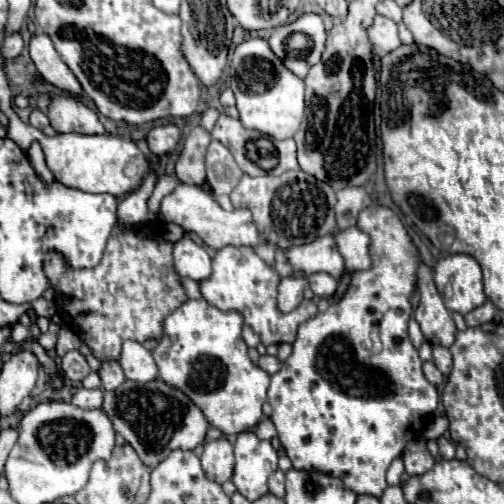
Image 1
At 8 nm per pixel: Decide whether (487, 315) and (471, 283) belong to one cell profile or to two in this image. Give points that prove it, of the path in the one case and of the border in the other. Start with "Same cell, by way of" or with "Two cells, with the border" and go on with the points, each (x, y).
Two cells, with the border (464, 316), (466, 313), (469, 313), (470, 311), (476, 309), (476, 307), (481, 307), (484, 303), (486, 303), (487, 300)

